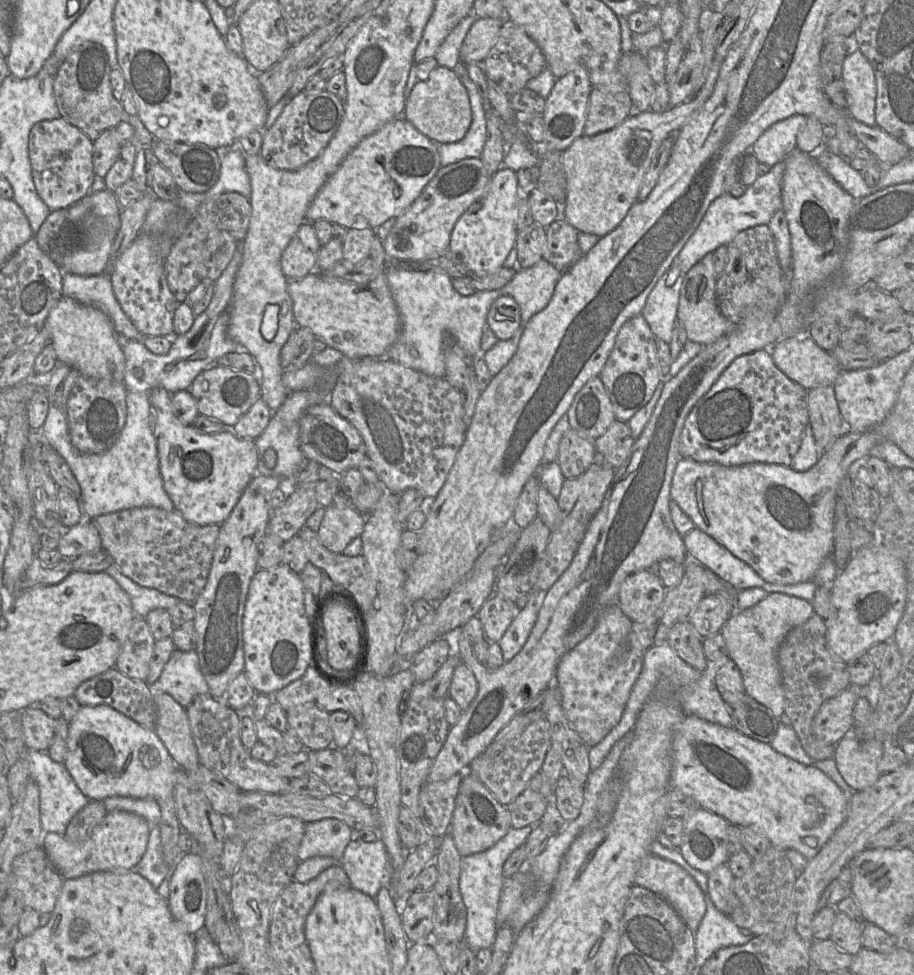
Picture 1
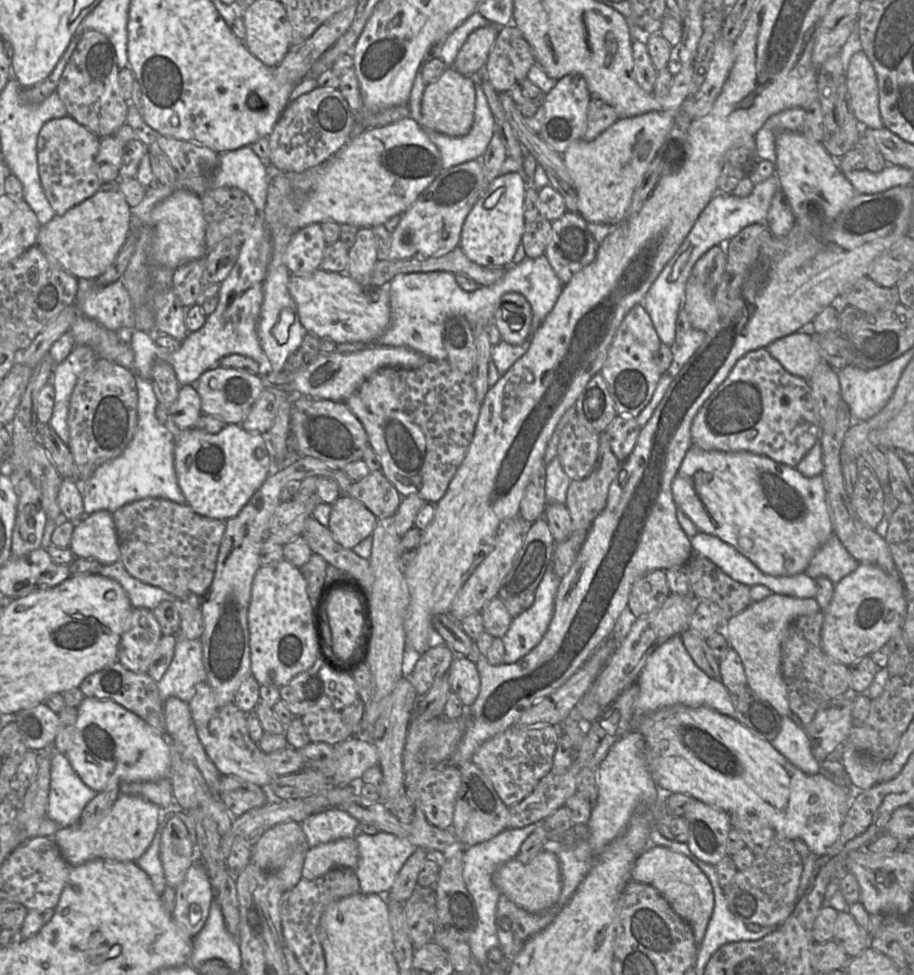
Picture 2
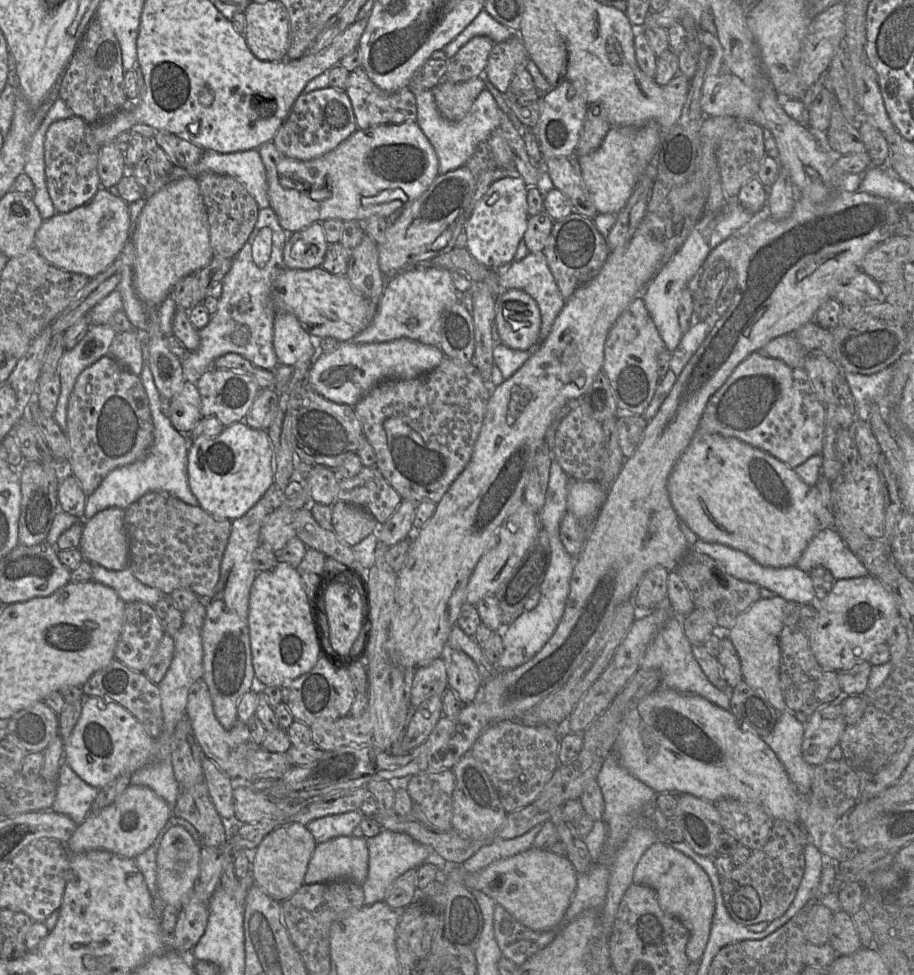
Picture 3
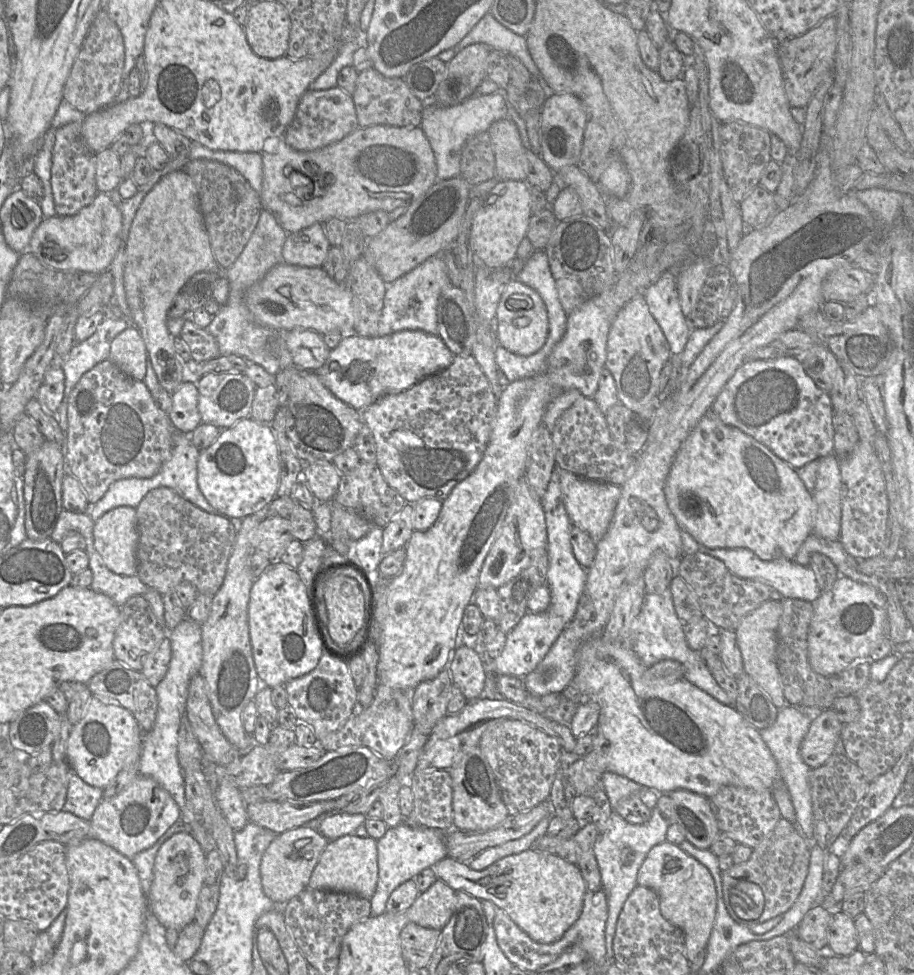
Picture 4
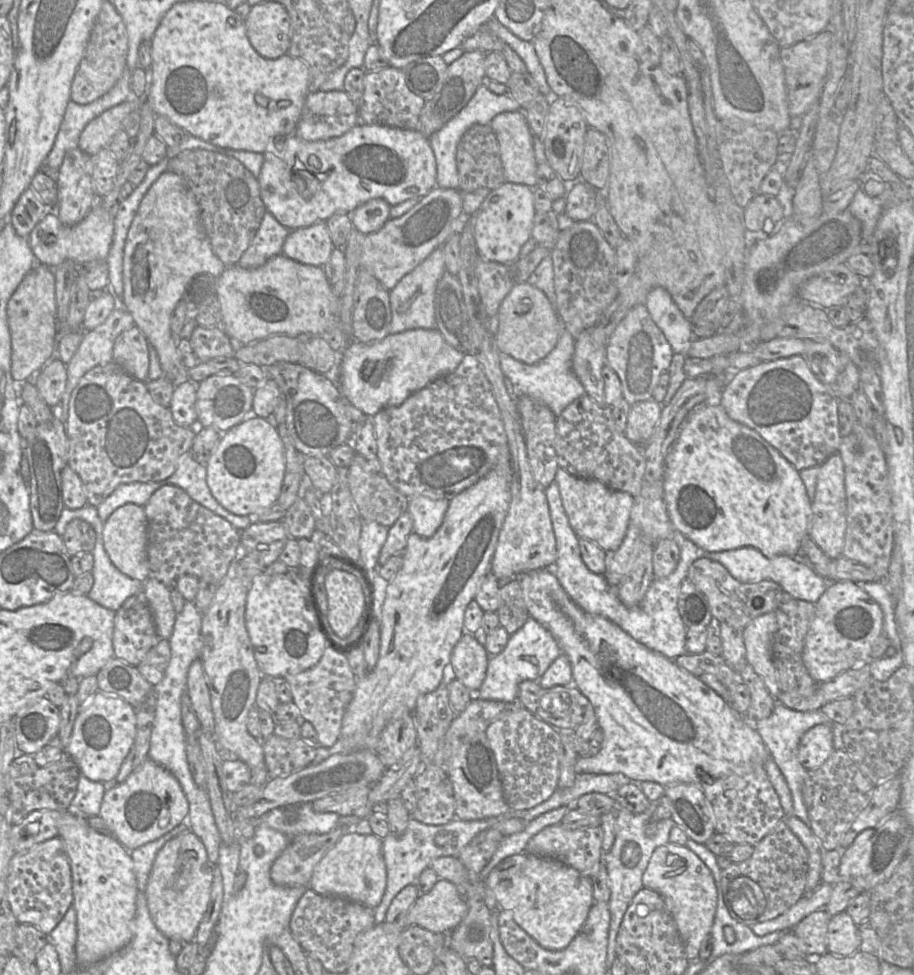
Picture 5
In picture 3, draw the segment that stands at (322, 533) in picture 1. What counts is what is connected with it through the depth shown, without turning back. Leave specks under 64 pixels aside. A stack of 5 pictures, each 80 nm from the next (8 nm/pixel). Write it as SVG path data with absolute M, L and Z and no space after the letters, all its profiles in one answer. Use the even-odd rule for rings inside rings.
M336 500L331 510L333 531L351 547L378 529L377 520L362 507Z

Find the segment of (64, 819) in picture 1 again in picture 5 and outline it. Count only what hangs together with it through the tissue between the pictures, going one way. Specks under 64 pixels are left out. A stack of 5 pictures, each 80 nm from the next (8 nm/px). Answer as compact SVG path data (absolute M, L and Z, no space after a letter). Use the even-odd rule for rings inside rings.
M80 775L77 790L68 811L82 814L85 817L98 815L108 785Z

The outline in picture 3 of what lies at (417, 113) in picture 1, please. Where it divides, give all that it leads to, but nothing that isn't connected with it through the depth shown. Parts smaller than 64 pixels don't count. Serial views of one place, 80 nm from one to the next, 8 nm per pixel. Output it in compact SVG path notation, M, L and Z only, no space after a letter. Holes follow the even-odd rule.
M480 76L461 83L441 81L432 89L432 93L440 115L448 121L456 122L466 116L485 88L485 79Z

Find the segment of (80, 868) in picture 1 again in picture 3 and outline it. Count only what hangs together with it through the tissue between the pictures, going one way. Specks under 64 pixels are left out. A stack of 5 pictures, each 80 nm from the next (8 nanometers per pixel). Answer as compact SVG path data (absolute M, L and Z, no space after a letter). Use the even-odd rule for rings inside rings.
M130 784L112 804L99 811L91 811L84 822L77 825L66 847L70 854L101 849L135 859L154 843L172 815L172 807L152 789Z

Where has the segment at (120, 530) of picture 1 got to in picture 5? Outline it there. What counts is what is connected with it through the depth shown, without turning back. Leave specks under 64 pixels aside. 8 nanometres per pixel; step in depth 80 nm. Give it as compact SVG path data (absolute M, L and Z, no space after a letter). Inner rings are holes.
M166 484L158 488L143 507L147 518L147 559L149 578L165 585L176 582L183 575L192 575L220 585L230 564L240 554L240 532L225 518L194 501L182 488Z

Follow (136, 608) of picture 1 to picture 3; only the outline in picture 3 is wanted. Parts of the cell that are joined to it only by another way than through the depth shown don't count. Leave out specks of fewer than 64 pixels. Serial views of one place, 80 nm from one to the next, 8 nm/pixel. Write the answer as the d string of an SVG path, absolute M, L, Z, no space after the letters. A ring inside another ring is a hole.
M93 564L93 581L111 587L125 603L141 601L155 606L166 596L161 590L140 582L129 568L114 571Z

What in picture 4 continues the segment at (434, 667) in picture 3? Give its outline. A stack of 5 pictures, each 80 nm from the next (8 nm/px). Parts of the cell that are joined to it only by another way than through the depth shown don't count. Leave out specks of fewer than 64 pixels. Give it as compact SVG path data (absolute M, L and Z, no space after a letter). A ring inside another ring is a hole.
M442 669L439 674L431 679L419 683L410 694L414 726L422 733L429 736L437 722L447 715L447 704L452 687L452 679L447 669Z

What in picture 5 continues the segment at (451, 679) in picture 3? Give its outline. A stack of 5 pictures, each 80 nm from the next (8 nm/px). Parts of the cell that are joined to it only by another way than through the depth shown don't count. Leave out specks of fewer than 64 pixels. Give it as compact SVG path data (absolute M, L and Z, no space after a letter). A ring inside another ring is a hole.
M463 634L452 650L450 665L453 677L475 694L486 678L490 657L473 634Z

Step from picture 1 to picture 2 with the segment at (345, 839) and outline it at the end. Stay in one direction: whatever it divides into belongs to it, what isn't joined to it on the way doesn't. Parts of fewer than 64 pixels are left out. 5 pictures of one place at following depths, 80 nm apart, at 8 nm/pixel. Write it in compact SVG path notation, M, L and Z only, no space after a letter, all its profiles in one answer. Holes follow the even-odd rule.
M339 808L313 814L301 823L310 848L343 838L353 838L359 822Z

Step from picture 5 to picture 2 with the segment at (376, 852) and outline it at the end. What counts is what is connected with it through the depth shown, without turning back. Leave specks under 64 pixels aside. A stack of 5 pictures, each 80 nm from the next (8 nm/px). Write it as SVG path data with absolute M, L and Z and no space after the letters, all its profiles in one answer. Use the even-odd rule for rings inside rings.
M354 838L321 844L308 850L302 868L302 879L315 880L333 869L354 870L358 861L358 843Z

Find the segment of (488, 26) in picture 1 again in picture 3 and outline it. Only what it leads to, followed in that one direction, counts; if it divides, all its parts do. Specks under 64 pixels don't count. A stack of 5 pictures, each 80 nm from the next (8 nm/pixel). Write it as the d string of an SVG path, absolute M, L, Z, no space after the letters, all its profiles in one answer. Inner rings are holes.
M475 36L447 60L443 81L461 83L484 74L494 42L487 36Z

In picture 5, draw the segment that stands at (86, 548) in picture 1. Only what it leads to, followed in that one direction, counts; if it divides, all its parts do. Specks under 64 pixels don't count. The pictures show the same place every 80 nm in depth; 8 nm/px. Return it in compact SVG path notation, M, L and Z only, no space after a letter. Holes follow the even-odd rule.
M127 503L117 508L104 522L104 549L113 565L126 576L145 582L149 578L147 559L147 518L142 506Z

